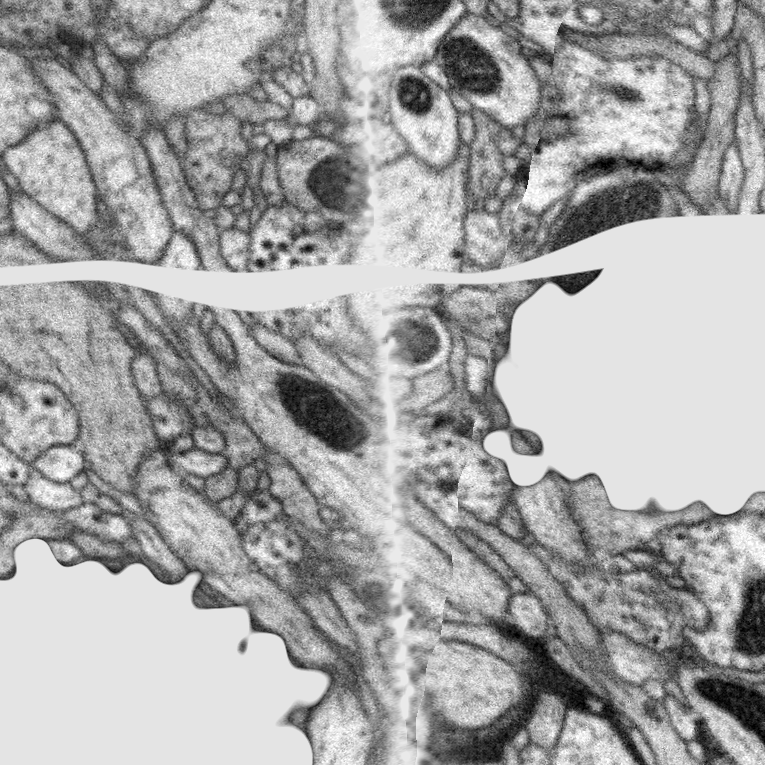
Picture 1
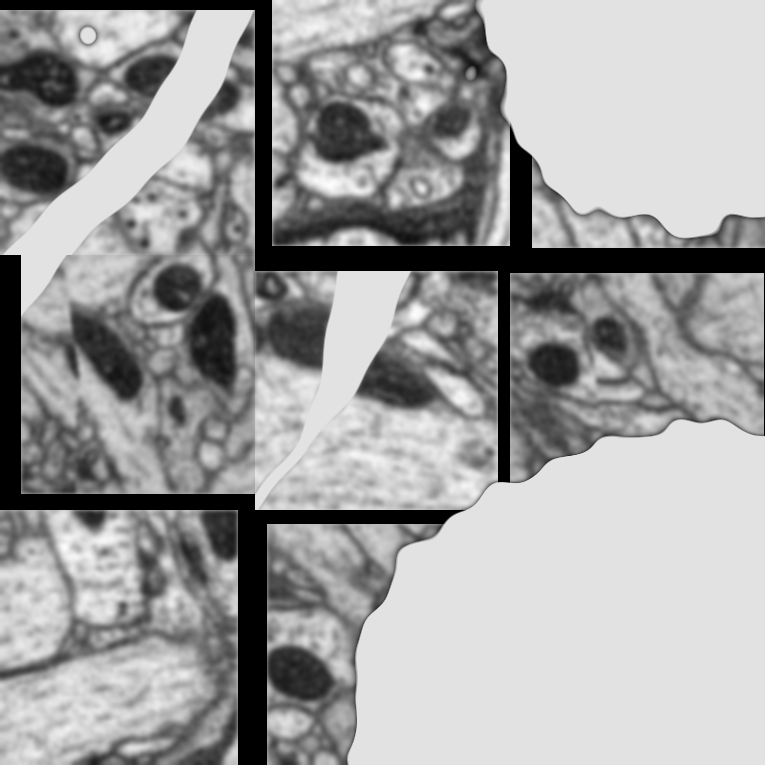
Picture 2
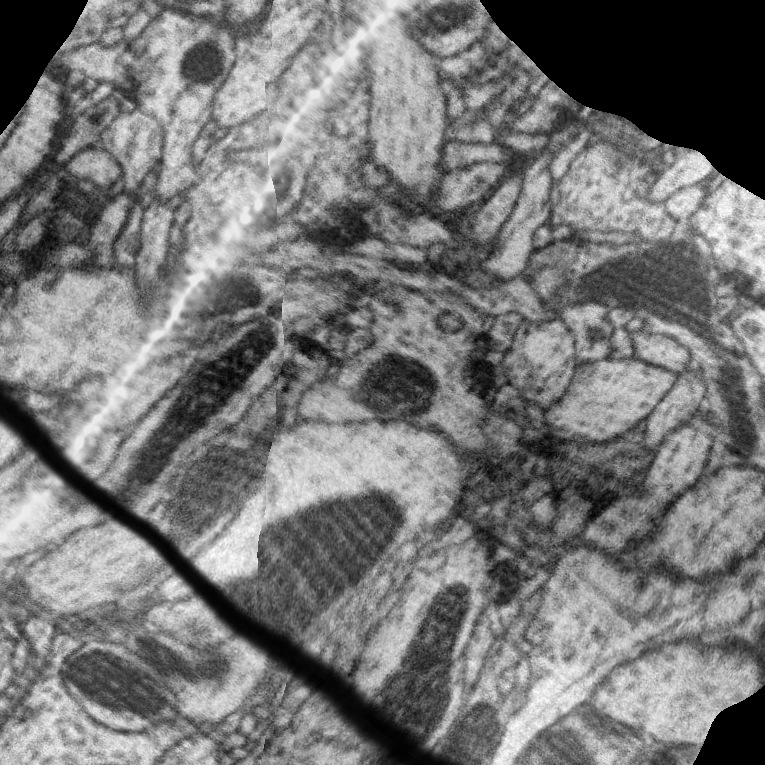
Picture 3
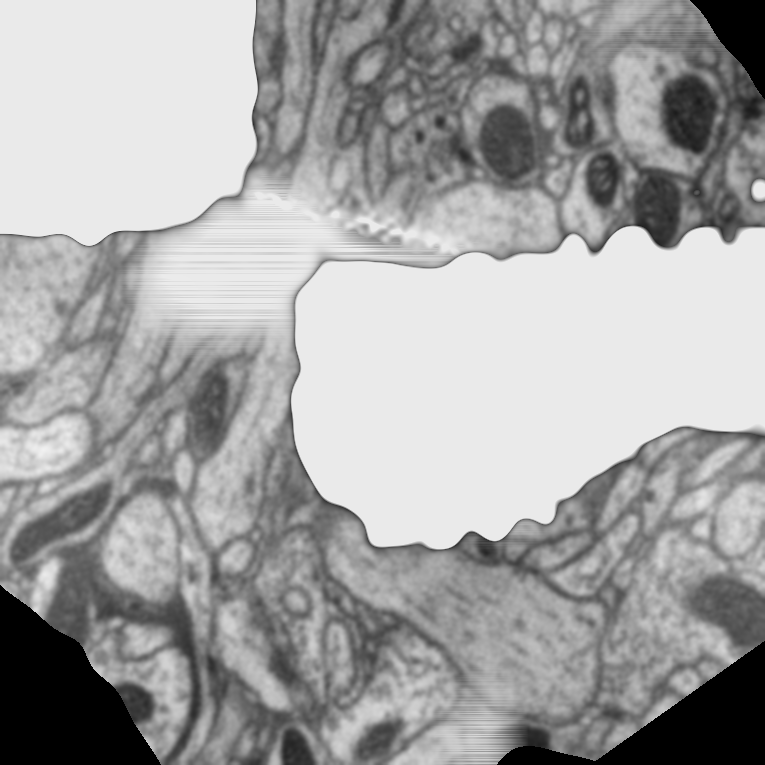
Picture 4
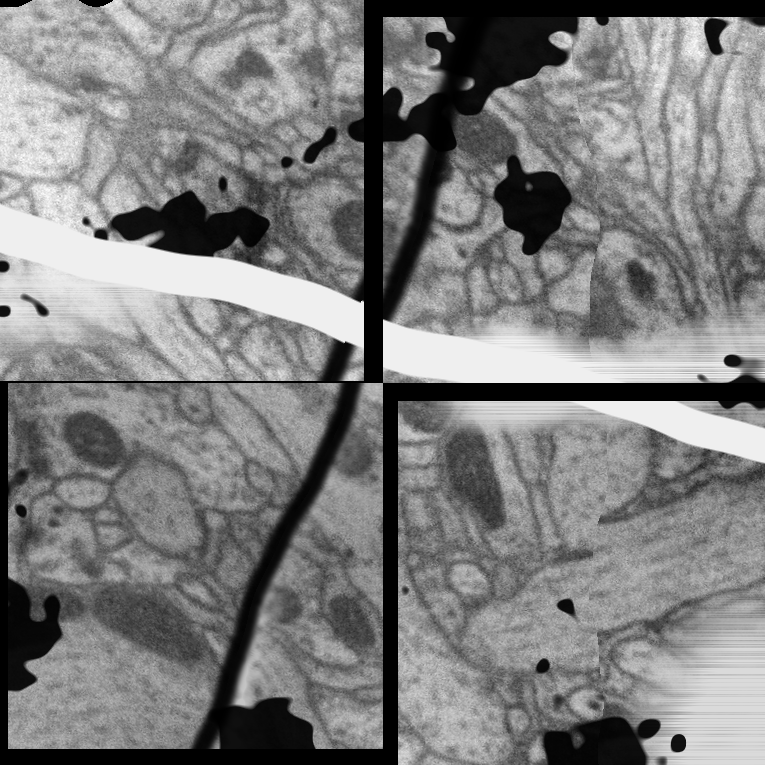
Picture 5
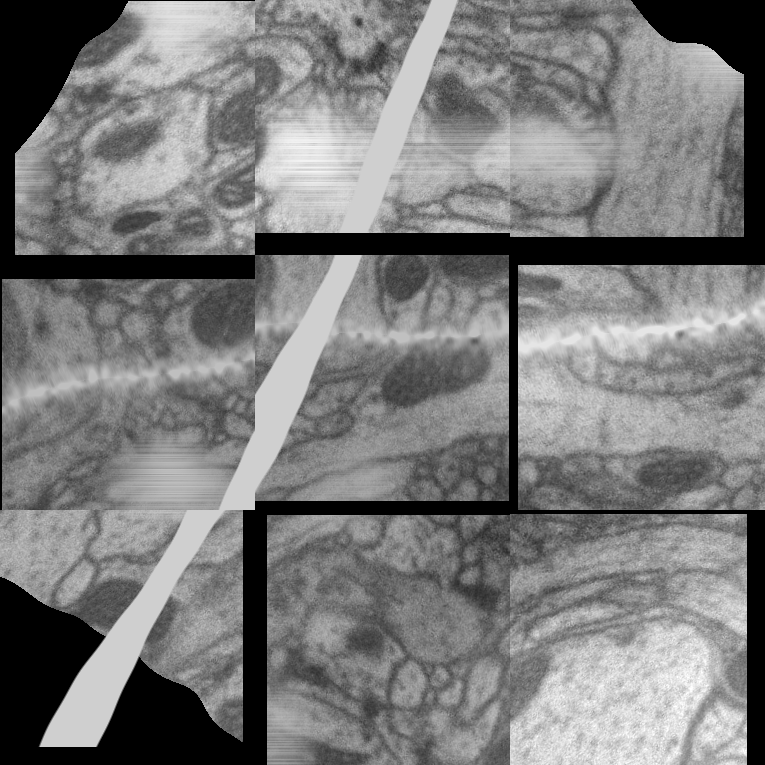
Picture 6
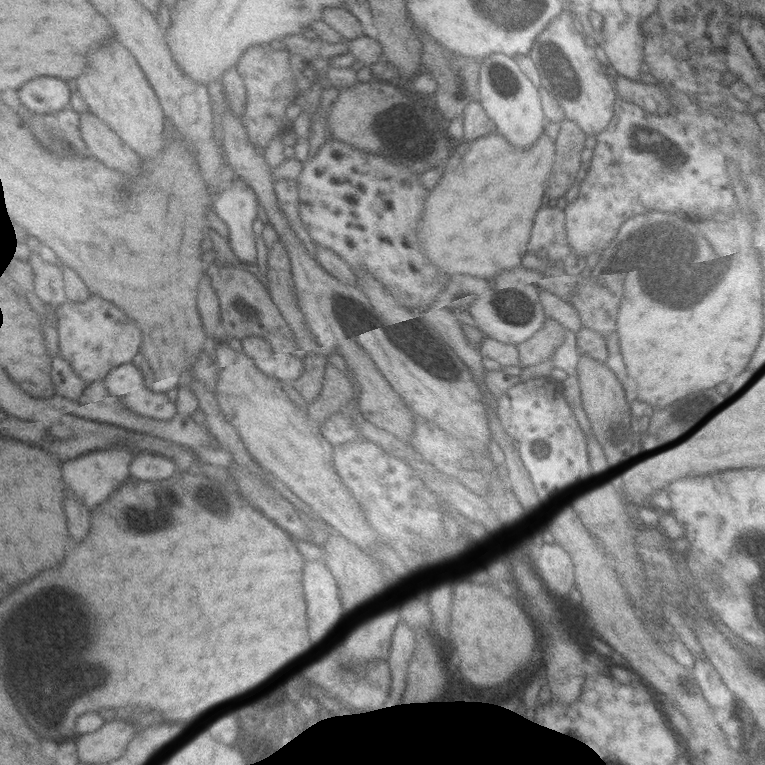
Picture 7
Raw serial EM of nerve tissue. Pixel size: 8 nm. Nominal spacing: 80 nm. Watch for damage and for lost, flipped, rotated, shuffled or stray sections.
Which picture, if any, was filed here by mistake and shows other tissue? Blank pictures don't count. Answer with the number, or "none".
3

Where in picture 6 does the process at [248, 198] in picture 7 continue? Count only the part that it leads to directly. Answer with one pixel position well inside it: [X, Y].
[236, 450]

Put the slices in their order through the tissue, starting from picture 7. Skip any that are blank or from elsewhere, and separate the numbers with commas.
7, 1, 4, 6, 5, 2

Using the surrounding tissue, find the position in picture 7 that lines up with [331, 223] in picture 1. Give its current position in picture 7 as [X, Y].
[395, 176]

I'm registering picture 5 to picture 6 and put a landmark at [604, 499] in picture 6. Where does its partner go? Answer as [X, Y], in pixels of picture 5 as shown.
[297, 582]

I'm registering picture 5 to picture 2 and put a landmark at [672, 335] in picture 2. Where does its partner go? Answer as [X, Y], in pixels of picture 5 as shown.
[426, 651]

